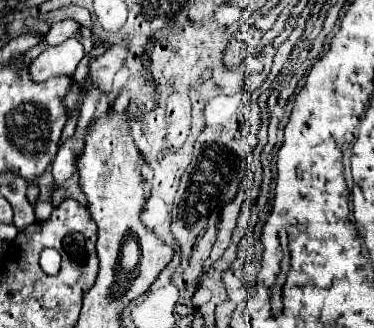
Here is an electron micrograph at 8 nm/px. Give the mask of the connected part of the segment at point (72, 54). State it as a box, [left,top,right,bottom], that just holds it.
[31,39,85,81]

